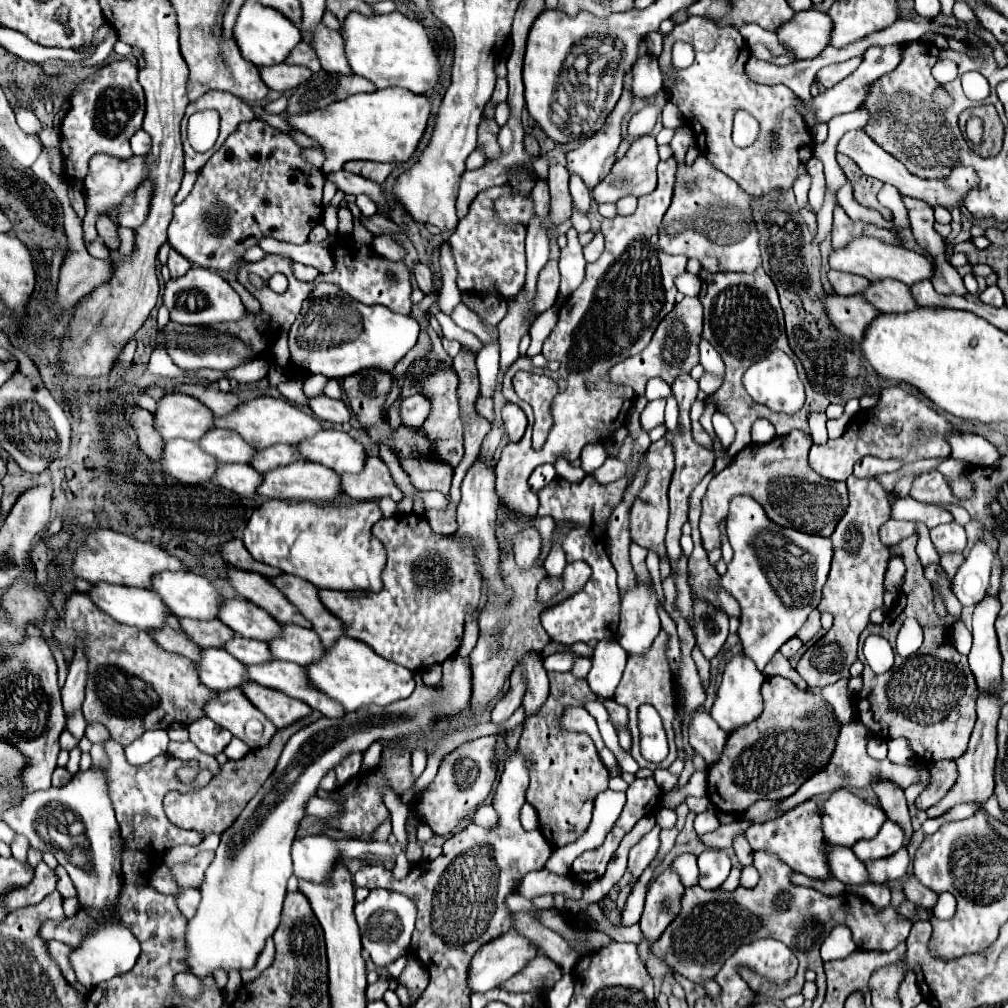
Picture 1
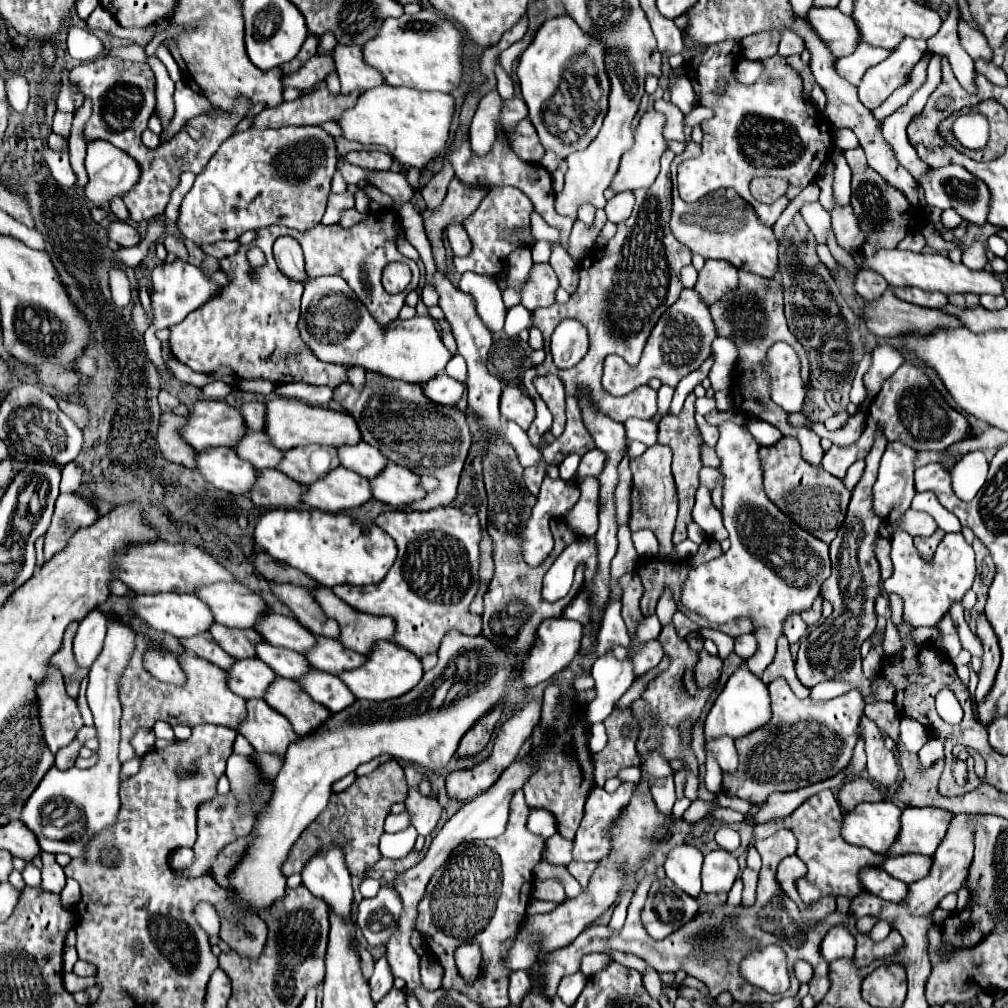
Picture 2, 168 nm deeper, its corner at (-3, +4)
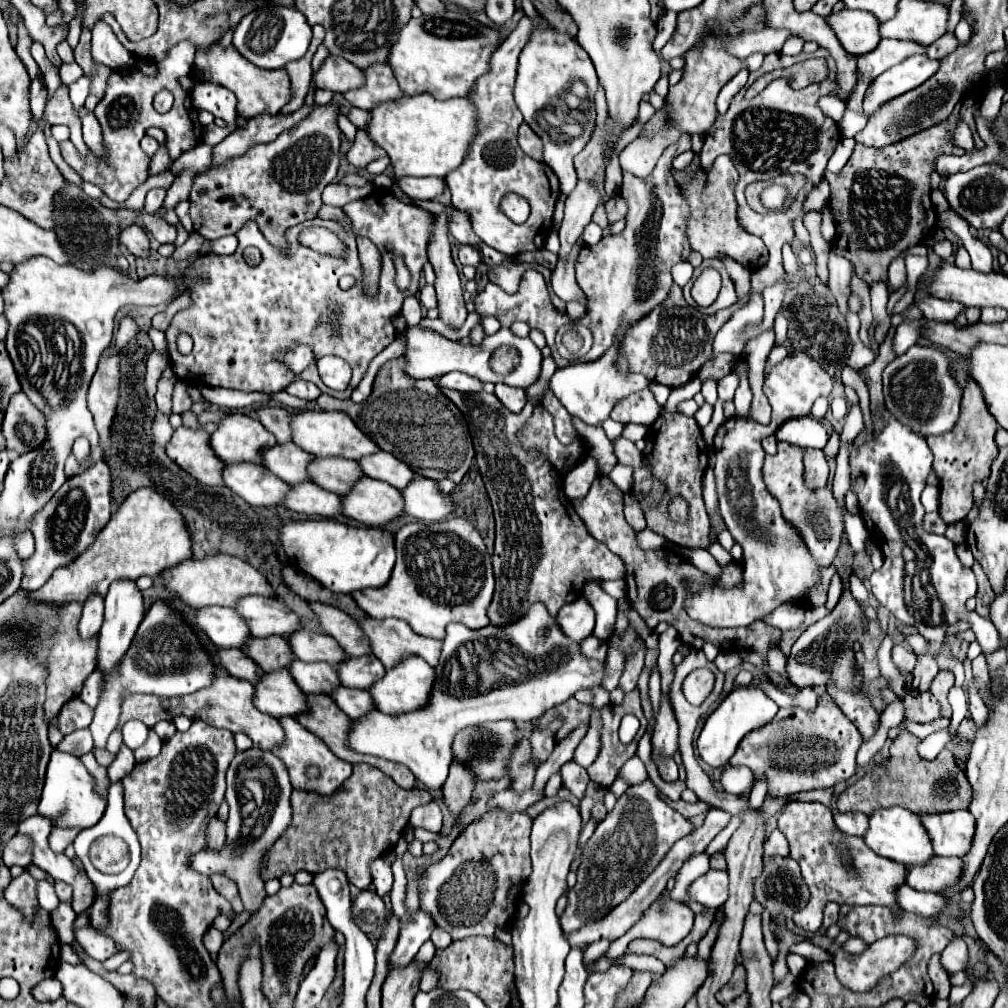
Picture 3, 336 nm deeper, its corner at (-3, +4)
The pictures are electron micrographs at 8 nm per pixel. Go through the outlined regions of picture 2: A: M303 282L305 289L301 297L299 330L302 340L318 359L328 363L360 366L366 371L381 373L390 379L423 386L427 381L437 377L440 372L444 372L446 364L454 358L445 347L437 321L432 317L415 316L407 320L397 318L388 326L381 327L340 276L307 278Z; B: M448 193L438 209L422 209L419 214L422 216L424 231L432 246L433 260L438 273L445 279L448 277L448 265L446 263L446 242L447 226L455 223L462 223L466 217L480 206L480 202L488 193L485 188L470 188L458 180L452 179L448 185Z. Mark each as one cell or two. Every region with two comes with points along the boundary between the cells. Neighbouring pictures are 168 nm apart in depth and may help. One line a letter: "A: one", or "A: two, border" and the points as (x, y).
A: one
B: one

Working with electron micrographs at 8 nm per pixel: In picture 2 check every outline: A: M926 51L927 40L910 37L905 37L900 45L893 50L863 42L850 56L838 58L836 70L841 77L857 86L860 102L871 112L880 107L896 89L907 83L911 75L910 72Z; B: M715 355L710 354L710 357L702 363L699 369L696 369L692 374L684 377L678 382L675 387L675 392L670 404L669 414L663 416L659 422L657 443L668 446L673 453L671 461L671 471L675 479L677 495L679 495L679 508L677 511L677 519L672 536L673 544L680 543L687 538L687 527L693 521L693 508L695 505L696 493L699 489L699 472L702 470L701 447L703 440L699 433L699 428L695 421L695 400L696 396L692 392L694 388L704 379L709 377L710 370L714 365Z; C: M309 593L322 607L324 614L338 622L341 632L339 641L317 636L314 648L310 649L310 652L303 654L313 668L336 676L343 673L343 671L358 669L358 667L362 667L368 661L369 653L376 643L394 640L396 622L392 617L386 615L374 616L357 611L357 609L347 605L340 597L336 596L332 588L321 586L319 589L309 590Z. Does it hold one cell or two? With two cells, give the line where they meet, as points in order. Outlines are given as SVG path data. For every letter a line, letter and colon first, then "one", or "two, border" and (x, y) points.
A: two, border (893, 50), (883, 60), (871, 67), (863, 75), (857, 86)
B: two, border (692, 393), (684, 400), (681, 409), (677, 413), (669, 414)
C: two, border (339, 639), (348, 648), (367, 656)

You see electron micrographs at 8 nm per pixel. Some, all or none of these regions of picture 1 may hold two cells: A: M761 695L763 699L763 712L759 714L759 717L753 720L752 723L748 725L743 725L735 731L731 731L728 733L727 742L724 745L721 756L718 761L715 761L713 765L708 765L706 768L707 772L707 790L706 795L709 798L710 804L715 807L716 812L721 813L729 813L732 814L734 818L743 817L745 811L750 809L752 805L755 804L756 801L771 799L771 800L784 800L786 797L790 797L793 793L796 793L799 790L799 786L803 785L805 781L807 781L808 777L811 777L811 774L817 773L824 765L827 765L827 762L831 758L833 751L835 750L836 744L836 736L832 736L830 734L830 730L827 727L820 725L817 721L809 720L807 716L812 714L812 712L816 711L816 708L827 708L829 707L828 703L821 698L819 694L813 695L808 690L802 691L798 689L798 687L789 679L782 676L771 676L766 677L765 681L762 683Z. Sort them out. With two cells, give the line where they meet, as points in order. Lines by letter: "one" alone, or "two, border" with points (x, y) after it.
A: one

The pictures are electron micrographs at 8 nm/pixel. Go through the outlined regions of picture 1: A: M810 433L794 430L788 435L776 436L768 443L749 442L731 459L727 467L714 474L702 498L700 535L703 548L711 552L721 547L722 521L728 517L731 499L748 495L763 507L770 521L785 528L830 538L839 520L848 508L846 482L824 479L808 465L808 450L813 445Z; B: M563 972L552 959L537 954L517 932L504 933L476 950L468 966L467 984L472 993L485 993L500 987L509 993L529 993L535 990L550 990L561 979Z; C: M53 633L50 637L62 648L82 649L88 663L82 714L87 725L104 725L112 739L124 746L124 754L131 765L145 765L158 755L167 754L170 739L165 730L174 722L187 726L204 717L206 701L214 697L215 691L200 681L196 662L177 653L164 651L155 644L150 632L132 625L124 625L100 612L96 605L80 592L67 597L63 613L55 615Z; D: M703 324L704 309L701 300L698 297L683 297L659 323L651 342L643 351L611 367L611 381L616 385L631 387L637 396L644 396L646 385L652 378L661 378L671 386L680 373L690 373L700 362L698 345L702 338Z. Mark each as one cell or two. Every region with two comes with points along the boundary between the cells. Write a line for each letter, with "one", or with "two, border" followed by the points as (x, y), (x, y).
A: one
B: two, border (538, 954), (518, 971), (498, 986)
C: two, border (164, 729), (149, 729), (124, 746)
D: one

